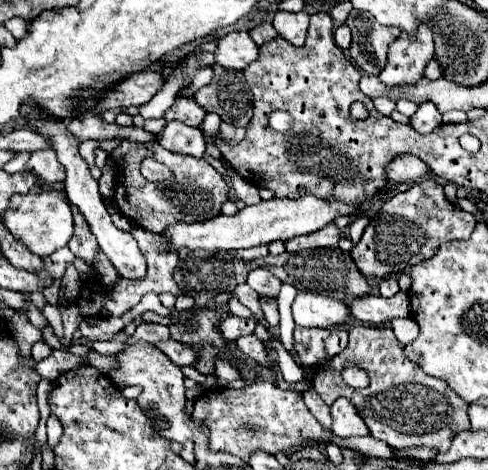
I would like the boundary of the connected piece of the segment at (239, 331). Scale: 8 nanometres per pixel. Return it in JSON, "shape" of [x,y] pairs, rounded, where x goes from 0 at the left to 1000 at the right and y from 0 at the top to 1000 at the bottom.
{"shape":[[[467,670],[467,674],[459,674],[459,679],[451,683],[451,696],[447,696],[447,700],[451,700],[451,713],[455,713],[459,721],[480,726],[480,721],[492,717],[492,713],[516,709],[520,696],[525,696],[525,683],[520,683],[520,679],[496,679],[496,674]]]}

